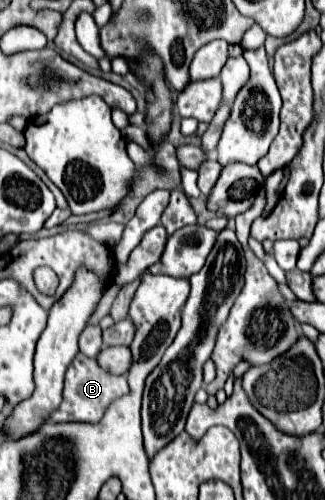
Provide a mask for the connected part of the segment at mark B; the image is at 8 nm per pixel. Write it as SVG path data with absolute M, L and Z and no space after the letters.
M77 354L73 358L73 364L69 364L65 374L65 390L63 390L63 402L61 408L51 414L49 420L53 422L99 422L109 408L109 404L121 396L129 394L127 376L115 376L109 374L99 366L95 358L87 358L85 354Z

